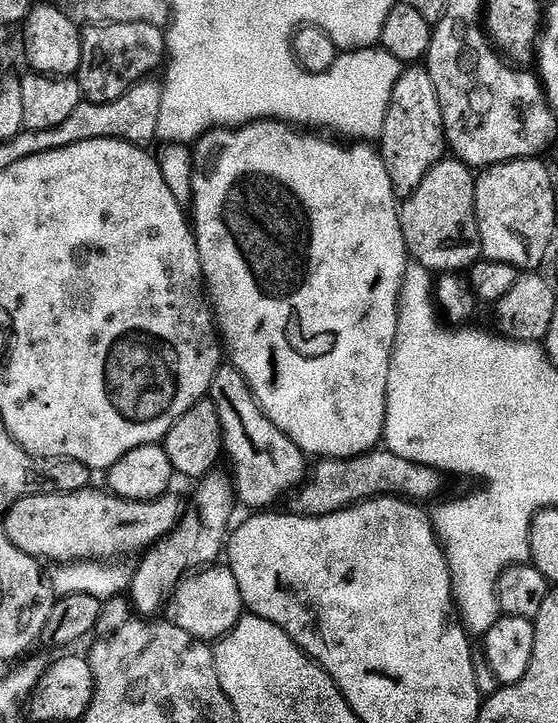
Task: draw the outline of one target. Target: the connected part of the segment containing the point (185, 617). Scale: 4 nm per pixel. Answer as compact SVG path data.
M208 566L185 576L175 589L176 612L181 616L178 620L180 628L205 642L216 642L227 636L245 611L244 600L240 596L232 569L227 566L216 567Z

